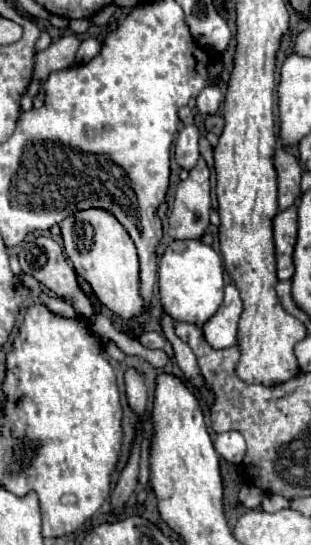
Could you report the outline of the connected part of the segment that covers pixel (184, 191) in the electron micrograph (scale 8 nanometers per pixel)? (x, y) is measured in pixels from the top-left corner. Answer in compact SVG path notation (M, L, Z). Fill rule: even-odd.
M200 157L174 195L168 235L172 239L200 239L210 225L210 171Z

